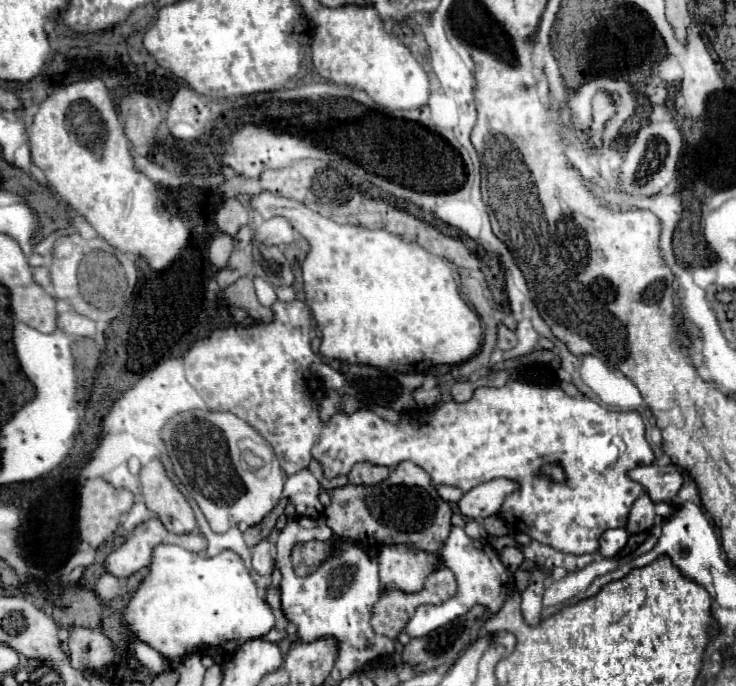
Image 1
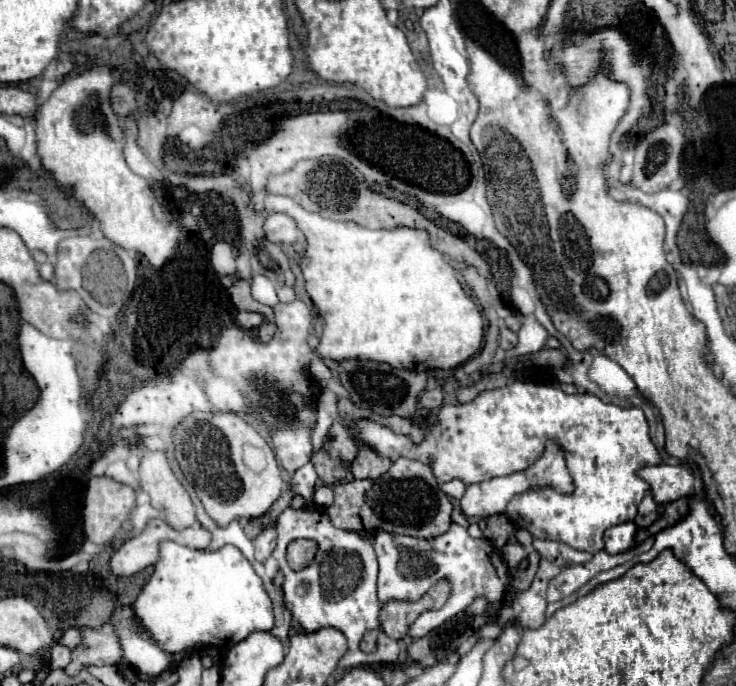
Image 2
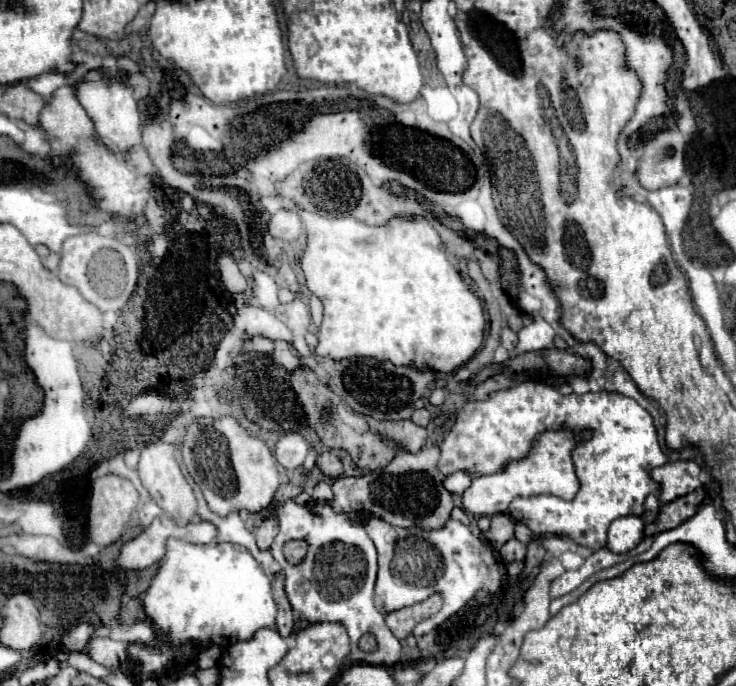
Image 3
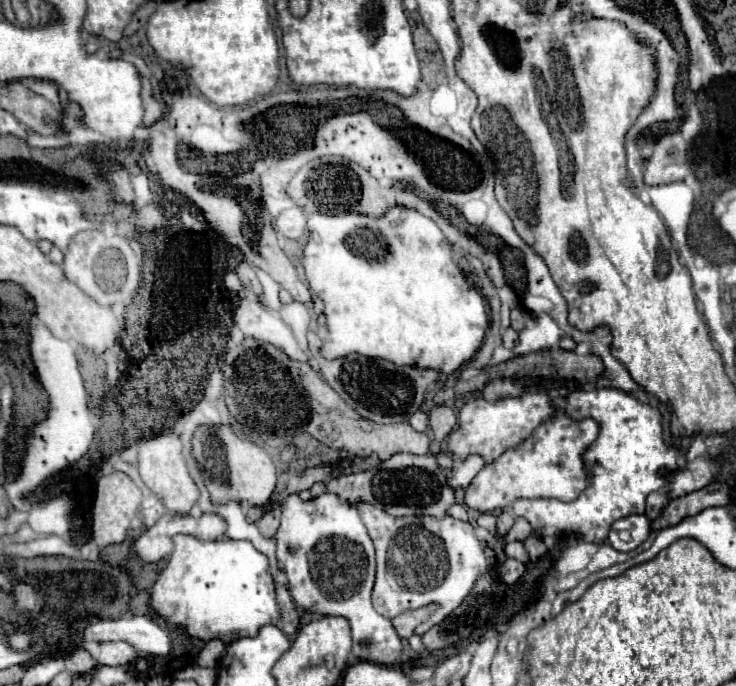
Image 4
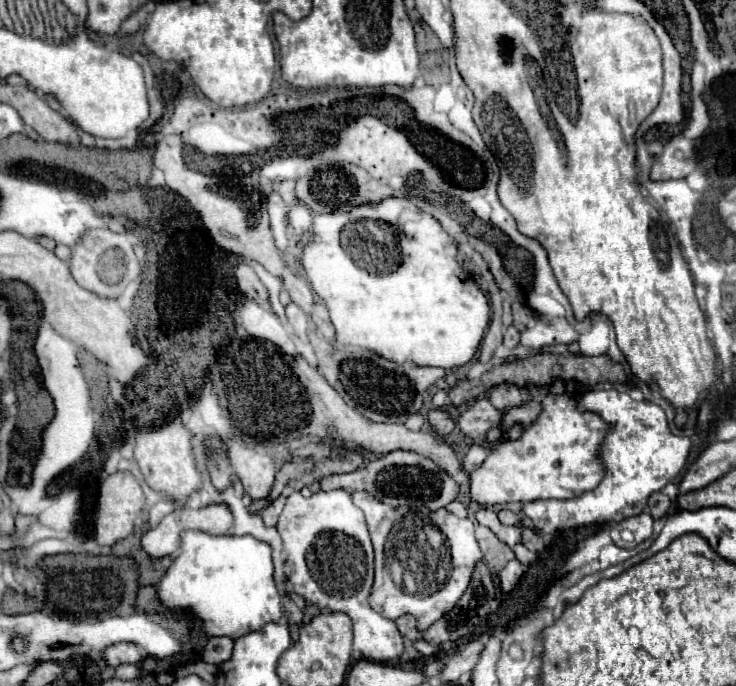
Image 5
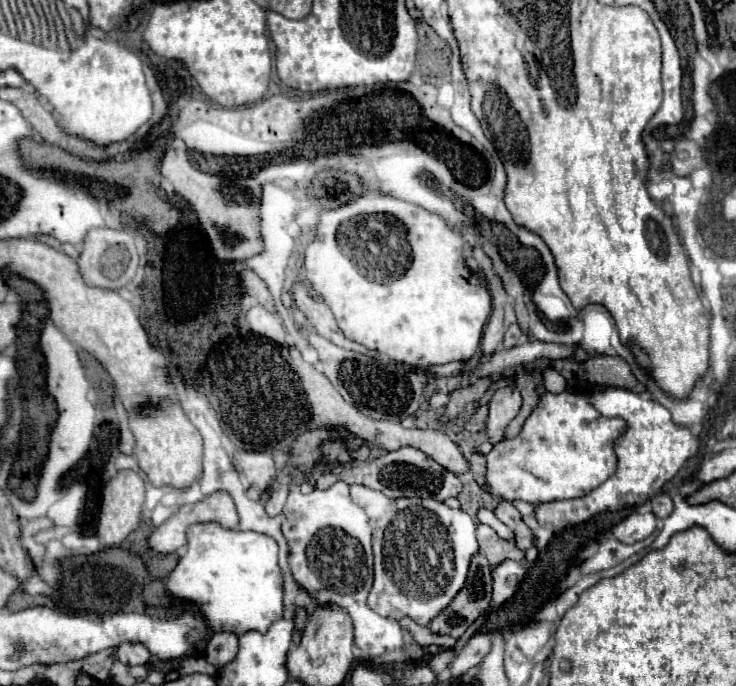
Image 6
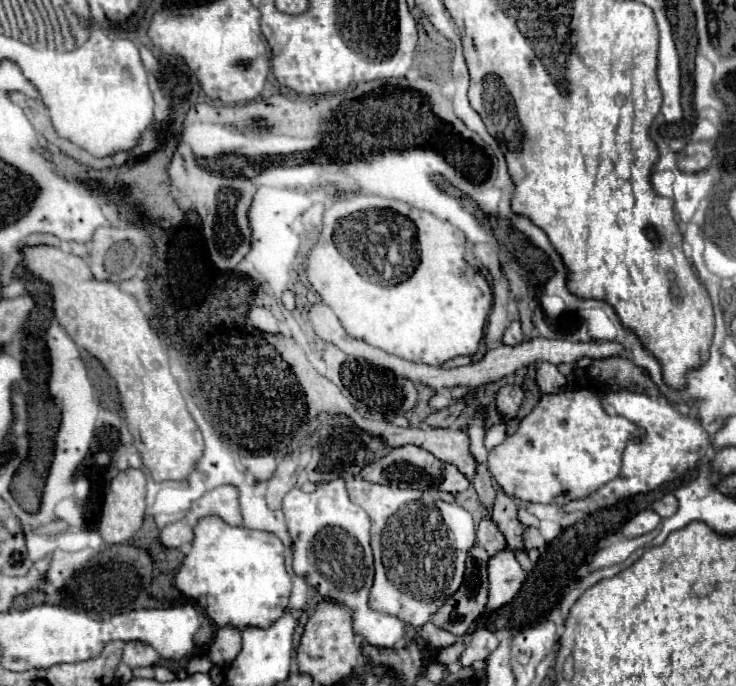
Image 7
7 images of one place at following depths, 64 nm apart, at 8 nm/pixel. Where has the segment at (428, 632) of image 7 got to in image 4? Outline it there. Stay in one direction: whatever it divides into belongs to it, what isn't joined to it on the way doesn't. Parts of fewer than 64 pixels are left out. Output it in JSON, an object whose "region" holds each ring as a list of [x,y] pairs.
{"region":[[[424,606],[424,608],[418,608],[418,610],[408,610],[408,612],[402,612],[400,616],[392,618],[392,624],[398,632],[400,638],[410,638],[414,634],[414,628],[424,622],[430,614],[434,612],[434,606]]]}

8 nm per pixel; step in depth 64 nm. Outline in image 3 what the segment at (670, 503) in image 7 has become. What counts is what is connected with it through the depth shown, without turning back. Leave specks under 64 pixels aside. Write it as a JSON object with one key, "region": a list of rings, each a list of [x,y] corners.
{"region":[[[650,494],[650,496],[646,498],[646,502],[644,502],[644,512],[646,512],[646,516],[652,516],[652,518],[656,520],[656,516],[658,516],[658,512],[660,512],[660,500],[658,500],[656,494]]]}

